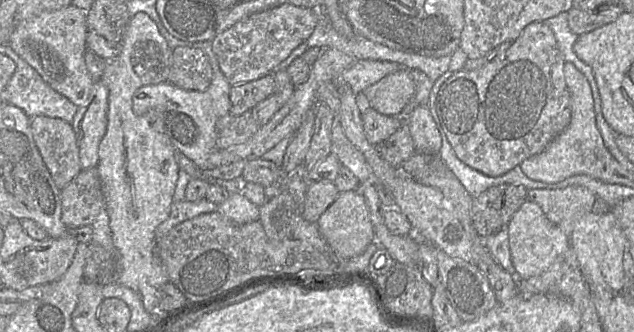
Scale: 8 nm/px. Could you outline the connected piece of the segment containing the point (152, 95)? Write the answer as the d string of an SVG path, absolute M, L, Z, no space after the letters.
M221 71L213 72L212 80L205 91L180 88L170 82L140 87L133 95L133 111L144 115L150 110L159 111L164 130L178 152L182 152L195 164L203 163L217 149L218 119L230 113L231 85Z

